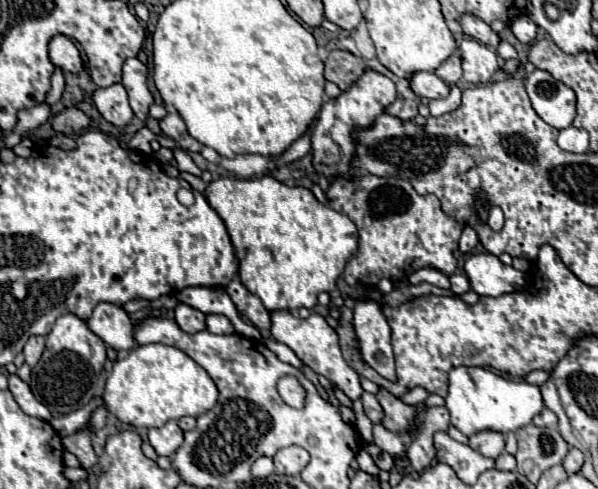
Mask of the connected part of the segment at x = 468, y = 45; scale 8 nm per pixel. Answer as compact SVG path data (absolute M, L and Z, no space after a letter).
M472 38L460 44L460 56L464 58L464 80L470 84L486 84L498 70L496 52Z

